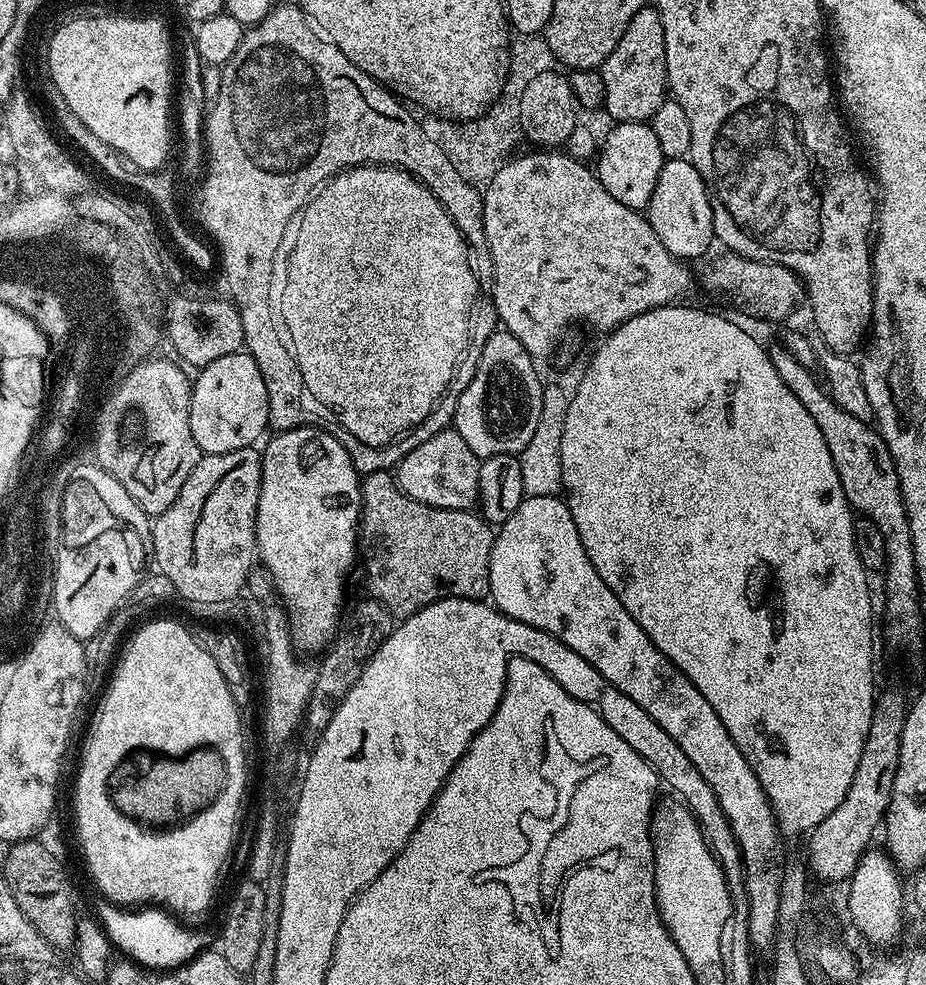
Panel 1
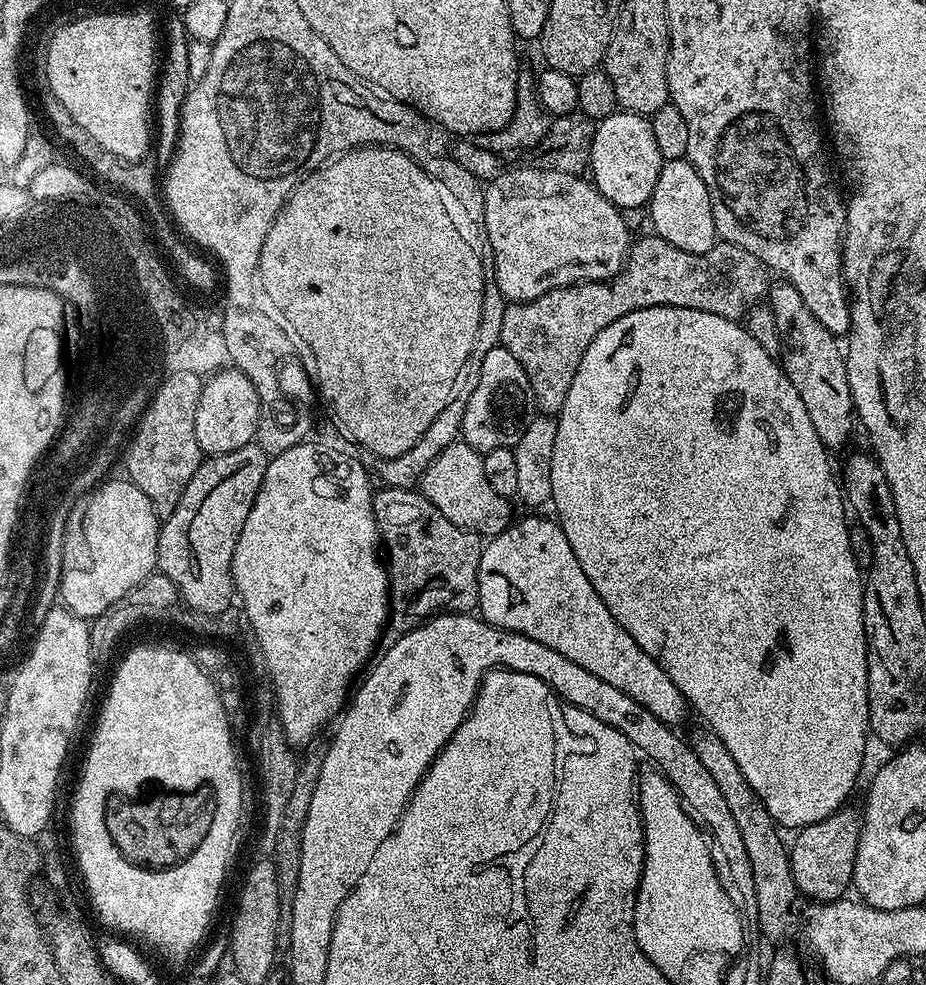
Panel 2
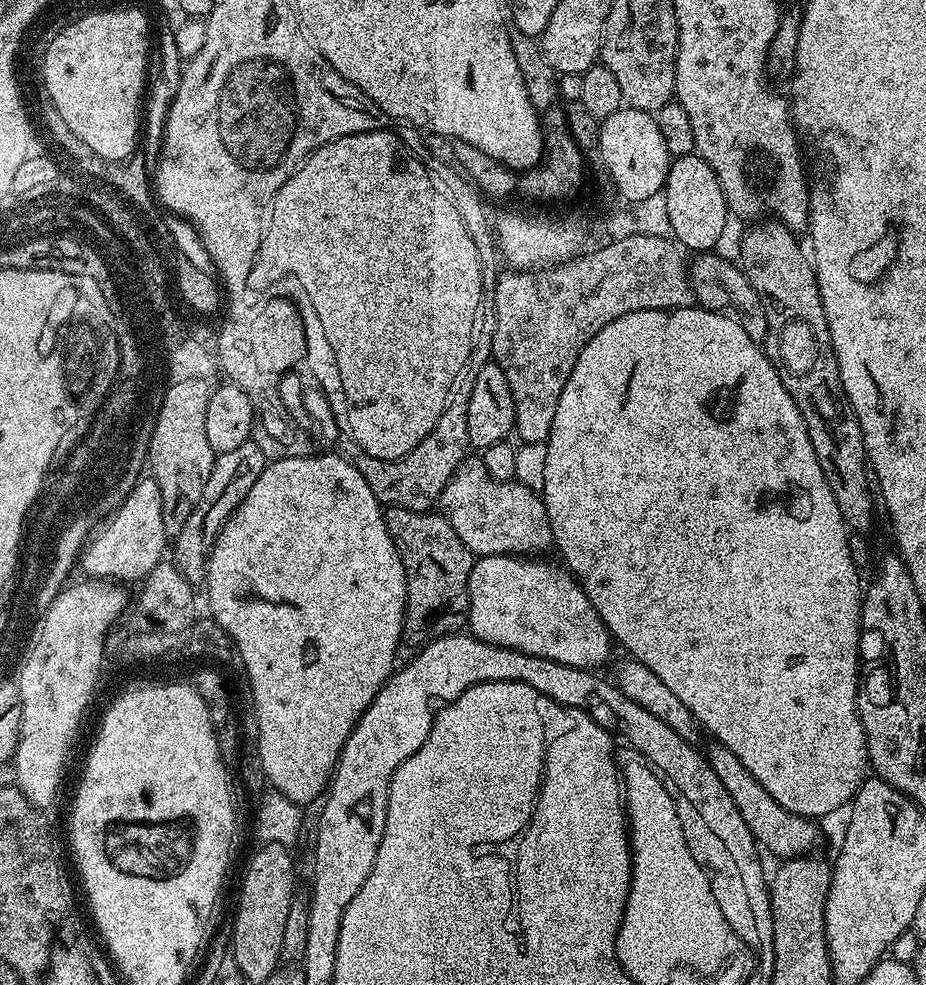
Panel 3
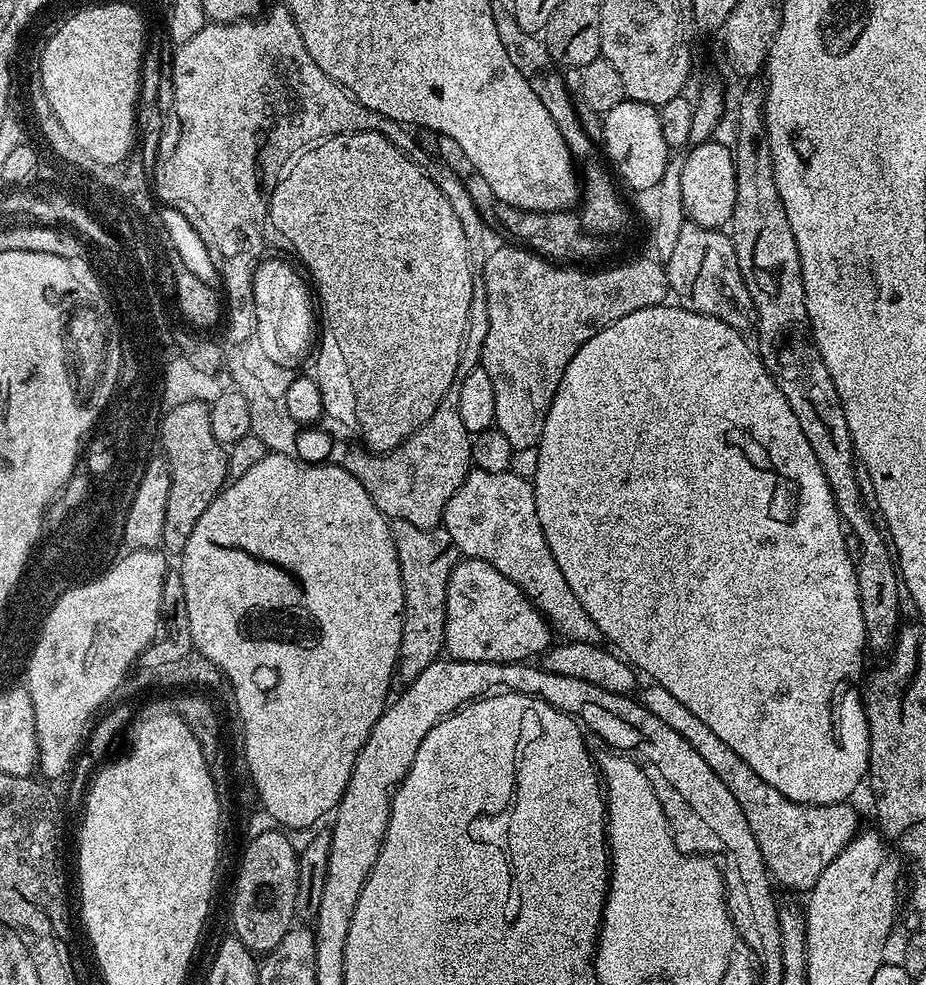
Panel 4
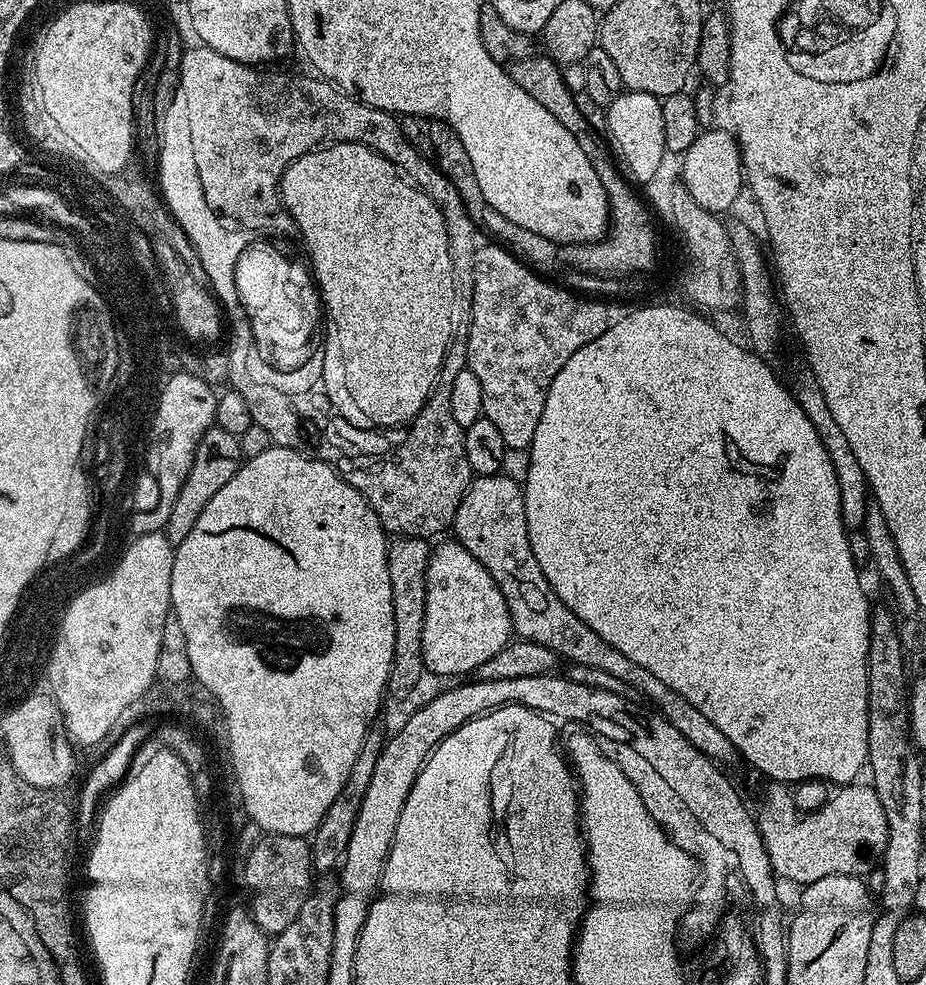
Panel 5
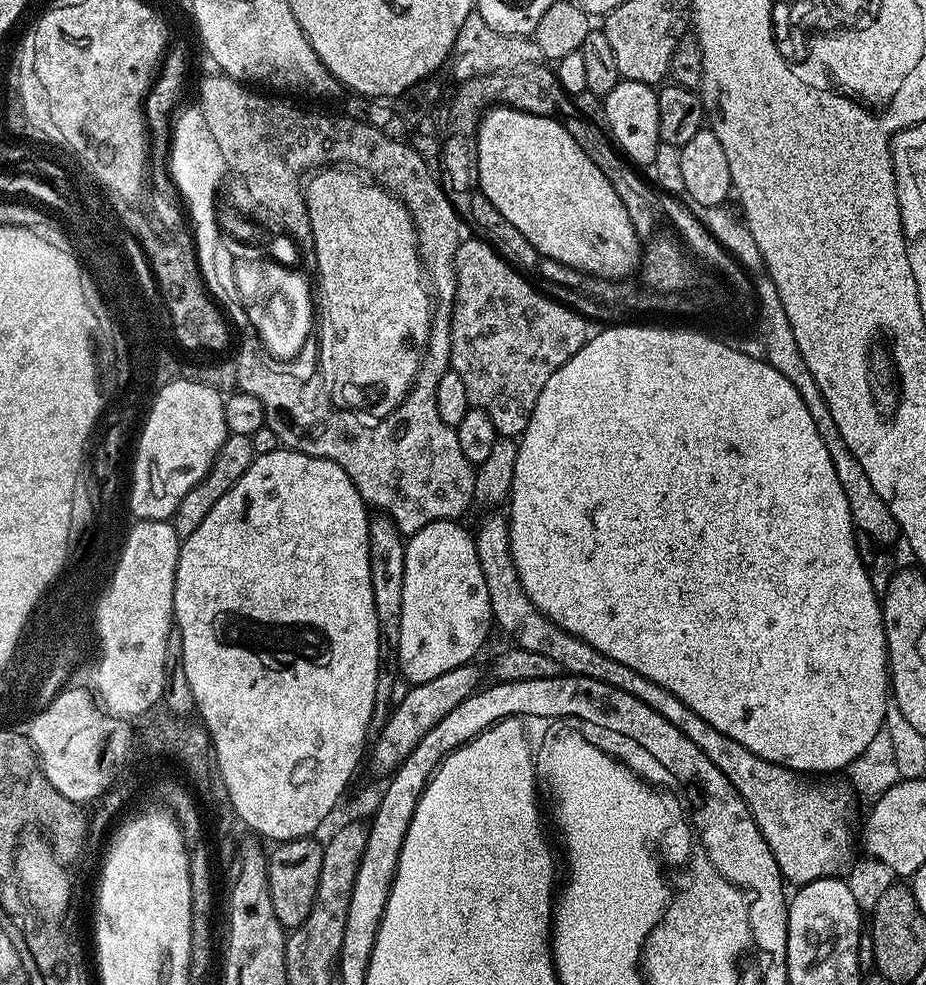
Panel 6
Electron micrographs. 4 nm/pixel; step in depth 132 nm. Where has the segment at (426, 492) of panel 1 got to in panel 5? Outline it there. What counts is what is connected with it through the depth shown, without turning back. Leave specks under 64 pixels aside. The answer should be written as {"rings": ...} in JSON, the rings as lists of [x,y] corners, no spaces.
{"rings":[[[497,474],[494,476],[476,476],[468,485],[466,494],[458,506],[458,510],[452,519],[451,531],[454,539],[482,566],[486,566],[486,574],[494,578],[498,590],[502,590],[502,598],[506,598],[506,610],[510,610],[513,633],[521,640],[538,642],[538,646],[546,646],[546,650],[555,652],[561,661],[581,664],[582,666],[595,666],[619,678],[629,686],[634,686],[637,697],[649,700],[659,715],[664,717],[690,746],[694,746],[703,756],[709,756],[717,765],[732,764],[738,760],[738,753],[730,738],[693,706],[686,702],[678,690],[666,686],[662,678],[654,678],[650,670],[638,666],[638,662],[626,658],[610,642],[602,642],[558,594],[548,587],[546,574],[542,574],[542,566],[538,566],[538,558],[534,558],[534,550],[530,550],[530,538],[526,530],[526,502],[524,501],[524,489],[509,476]]]}

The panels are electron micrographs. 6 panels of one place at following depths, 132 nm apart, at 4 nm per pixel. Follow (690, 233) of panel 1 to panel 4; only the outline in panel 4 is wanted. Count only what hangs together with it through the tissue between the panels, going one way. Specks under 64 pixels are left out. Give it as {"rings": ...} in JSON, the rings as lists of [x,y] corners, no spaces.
{"rings":[[[715,139],[693,144],[687,149],[685,165],[680,174],[681,202],[687,219],[698,227],[723,229],[734,214],[736,197],[736,157],[733,149],[716,144]]]}

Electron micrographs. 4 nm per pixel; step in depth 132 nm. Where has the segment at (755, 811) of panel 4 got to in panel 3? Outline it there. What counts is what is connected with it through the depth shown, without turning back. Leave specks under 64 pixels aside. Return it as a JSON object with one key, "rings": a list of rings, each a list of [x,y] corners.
{"rings":[[[712,742],[709,745],[706,759],[714,774],[718,774],[718,782],[726,786],[726,794],[734,798],[734,806],[738,806],[738,814],[742,814],[742,822],[746,822],[757,845],[765,853],[773,852],[779,858],[809,855],[815,849],[812,847],[820,840],[820,828],[816,825],[819,823],[815,819],[786,810],[786,806],[778,806],[778,802],[774,802],[774,798],[766,794],[762,782],[758,782],[758,778],[754,778],[754,774],[750,774],[750,770],[746,770],[742,762],[738,762],[738,754],[734,754],[734,750],[730,750],[725,744]]]}

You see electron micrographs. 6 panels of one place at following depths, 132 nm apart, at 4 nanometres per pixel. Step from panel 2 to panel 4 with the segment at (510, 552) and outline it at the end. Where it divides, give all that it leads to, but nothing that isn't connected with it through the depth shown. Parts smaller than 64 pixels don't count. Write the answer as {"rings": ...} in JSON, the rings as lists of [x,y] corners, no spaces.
{"rings":[[[461,559],[446,586],[444,652],[462,662],[519,664],[536,658],[553,643],[554,633],[539,610],[490,562]]]}

